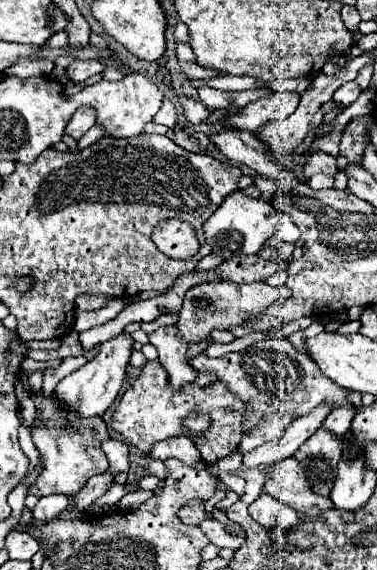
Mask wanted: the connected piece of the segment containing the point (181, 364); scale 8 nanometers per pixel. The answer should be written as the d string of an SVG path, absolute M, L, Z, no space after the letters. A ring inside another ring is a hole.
M175 326L159 328L149 334L149 342L159 352L159 362L167 370L169 386L173 390L181 390L183 386L187 386L197 378L197 372L189 364L187 342L175 338L175 332L177 332Z

